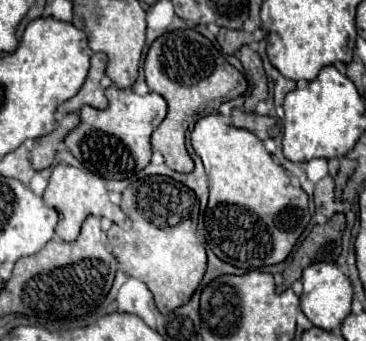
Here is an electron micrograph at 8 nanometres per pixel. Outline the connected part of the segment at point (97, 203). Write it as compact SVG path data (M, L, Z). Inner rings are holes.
M57 165L49 177L49 185L43 193L43 201L47 205L51 205L57 213L59 213L59 223L55 227L55 233L63 239L63 241L75 241L75 237L79 237L79 229L81 223L85 221L85 217L89 215L97 215L97 217L107 217L117 225L123 225L129 217L109 201L109 191L105 187L105 179L87 171L87 169L77 169L71 165Z

